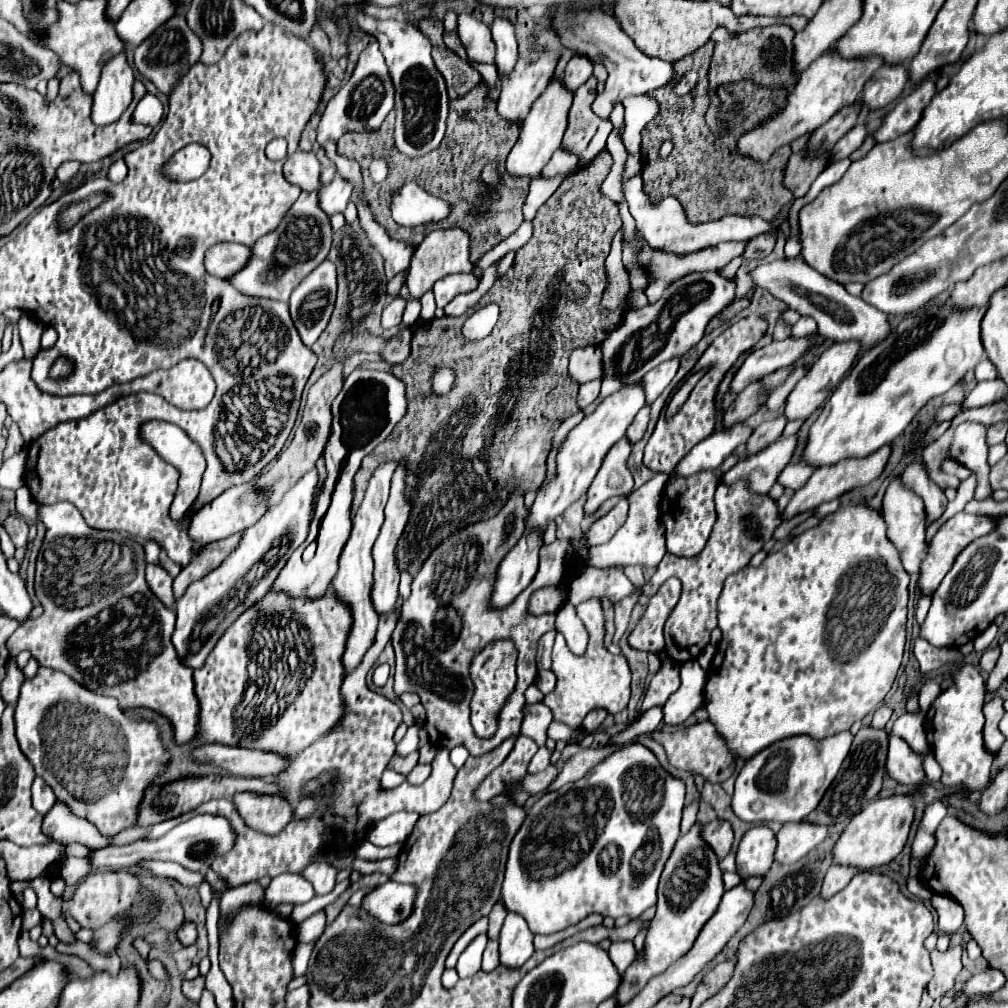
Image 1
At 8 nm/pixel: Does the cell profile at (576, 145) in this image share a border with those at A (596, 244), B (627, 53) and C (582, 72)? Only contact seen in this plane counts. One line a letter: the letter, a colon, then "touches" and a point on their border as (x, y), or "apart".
A: touches (598, 152)
B: touches (594, 112)
C: touches (582, 83)

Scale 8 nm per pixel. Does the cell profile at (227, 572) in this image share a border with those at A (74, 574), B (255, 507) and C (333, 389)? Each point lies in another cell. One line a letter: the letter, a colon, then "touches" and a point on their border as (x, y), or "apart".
A: touches (174, 645)
B: touches (256, 522)
C: touches (291, 488)

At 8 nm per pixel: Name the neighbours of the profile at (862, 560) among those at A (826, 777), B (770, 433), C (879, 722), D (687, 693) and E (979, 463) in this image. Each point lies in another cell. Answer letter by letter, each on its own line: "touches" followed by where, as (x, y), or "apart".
A: touches (795, 734)
B: apart
C: touches (877, 707)
D: touches (704, 686)
E: apart

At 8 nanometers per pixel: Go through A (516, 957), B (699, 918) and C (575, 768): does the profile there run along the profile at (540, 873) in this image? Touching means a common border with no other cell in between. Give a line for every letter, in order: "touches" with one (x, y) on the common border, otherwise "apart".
A: touches (524, 920)
B: touches (669, 856)
C: touches (584, 775)

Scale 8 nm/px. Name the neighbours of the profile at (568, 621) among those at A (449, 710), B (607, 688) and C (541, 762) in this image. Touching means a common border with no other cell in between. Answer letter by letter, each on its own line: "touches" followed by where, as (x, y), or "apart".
A: touches (555, 620)
B: touches (586, 632)
C: apart

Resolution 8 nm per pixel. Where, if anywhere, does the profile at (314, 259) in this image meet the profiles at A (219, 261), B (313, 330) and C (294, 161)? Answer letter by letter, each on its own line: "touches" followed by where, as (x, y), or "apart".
A: touches (243, 265)
B: touches (306, 276)
C: touches (309, 190)

